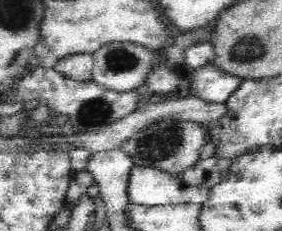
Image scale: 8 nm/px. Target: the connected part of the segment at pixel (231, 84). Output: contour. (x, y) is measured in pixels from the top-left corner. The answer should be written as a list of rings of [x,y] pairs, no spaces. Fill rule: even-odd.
[[[207,64],[197,68],[188,79],[188,95],[207,103],[225,104],[227,98],[237,89],[240,77],[223,73],[216,65]]]

